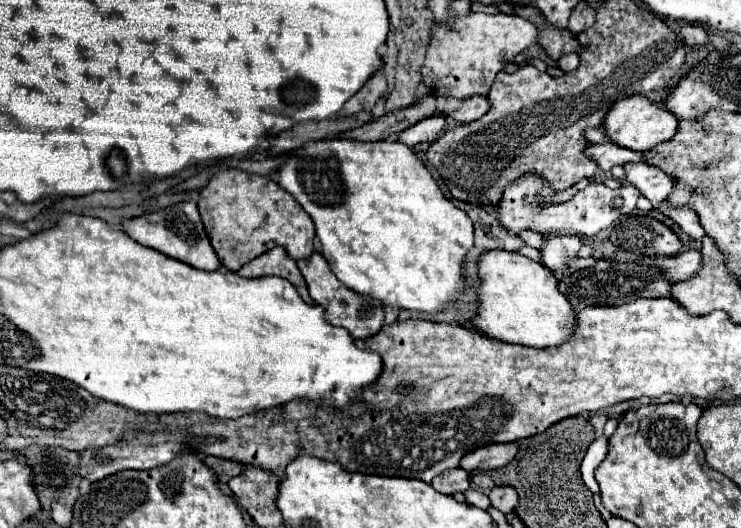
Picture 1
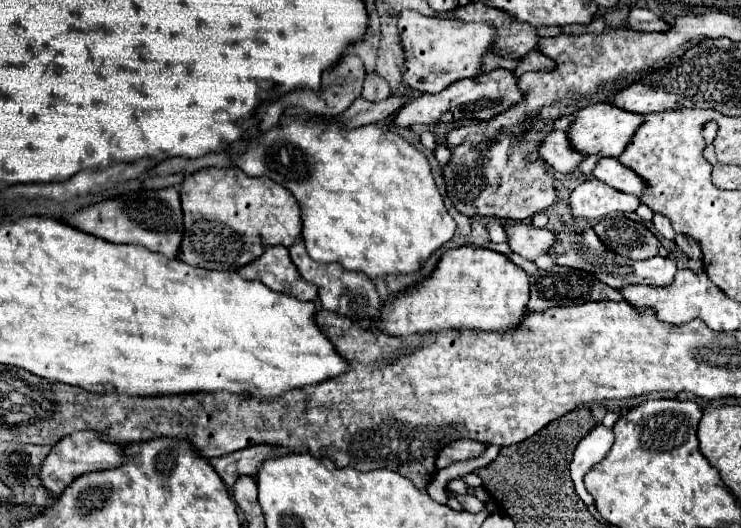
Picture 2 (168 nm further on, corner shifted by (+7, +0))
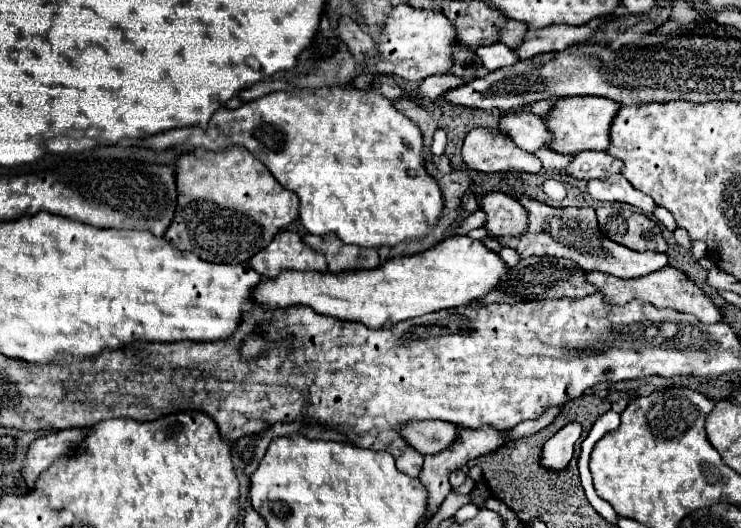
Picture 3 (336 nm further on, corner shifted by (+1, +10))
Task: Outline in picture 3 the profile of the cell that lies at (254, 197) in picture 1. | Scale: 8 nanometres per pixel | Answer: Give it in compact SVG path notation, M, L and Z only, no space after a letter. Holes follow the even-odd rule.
M229 146L221 152L201 150L185 152L175 164L175 184L177 184L177 208L175 216L165 232L165 238L179 250L193 252L201 260L217 264L245 264L259 250L263 250L277 232L285 230L299 210L299 198L291 190L283 188L273 174L261 164L251 152L241 146Z

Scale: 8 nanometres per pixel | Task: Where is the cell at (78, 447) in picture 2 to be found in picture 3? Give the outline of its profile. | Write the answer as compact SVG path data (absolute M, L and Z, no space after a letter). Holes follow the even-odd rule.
M69 428L69 430L51 432L47 436L33 440L33 444L29 444L29 452L25 456L25 468L21 470L27 486L31 488L43 470L47 470L57 458L73 452L75 446L83 438L85 438L85 430Z

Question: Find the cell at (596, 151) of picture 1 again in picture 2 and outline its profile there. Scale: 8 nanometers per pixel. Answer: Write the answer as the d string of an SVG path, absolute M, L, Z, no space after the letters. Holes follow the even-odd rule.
M555 130L555 134L549 134L543 140L539 152L549 162L549 166L553 166L557 172L573 172L587 158L587 154L579 154L571 146L567 132L561 132L561 130Z

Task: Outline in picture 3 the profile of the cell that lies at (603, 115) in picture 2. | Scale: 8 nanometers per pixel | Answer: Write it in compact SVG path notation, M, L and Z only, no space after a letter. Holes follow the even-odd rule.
M577 96L577 98L559 98L547 116L543 116L545 126L553 132L549 150L557 154L577 154L583 150L605 150L609 146L609 128L619 104L607 98L595 96Z

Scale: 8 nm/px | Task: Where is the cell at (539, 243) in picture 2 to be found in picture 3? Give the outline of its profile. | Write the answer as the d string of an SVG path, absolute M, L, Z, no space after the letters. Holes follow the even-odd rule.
M487 192L481 198L481 210L485 212L483 228L497 236L519 236L527 230L525 208L503 192Z

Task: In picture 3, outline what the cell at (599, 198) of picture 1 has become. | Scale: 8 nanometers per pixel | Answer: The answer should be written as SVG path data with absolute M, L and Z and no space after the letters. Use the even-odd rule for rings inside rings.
M621 174L599 178L599 180L589 180L587 188L589 188L589 194L601 202L625 202L625 204L639 208L645 214L653 214L653 210L657 208L651 196L635 190Z

